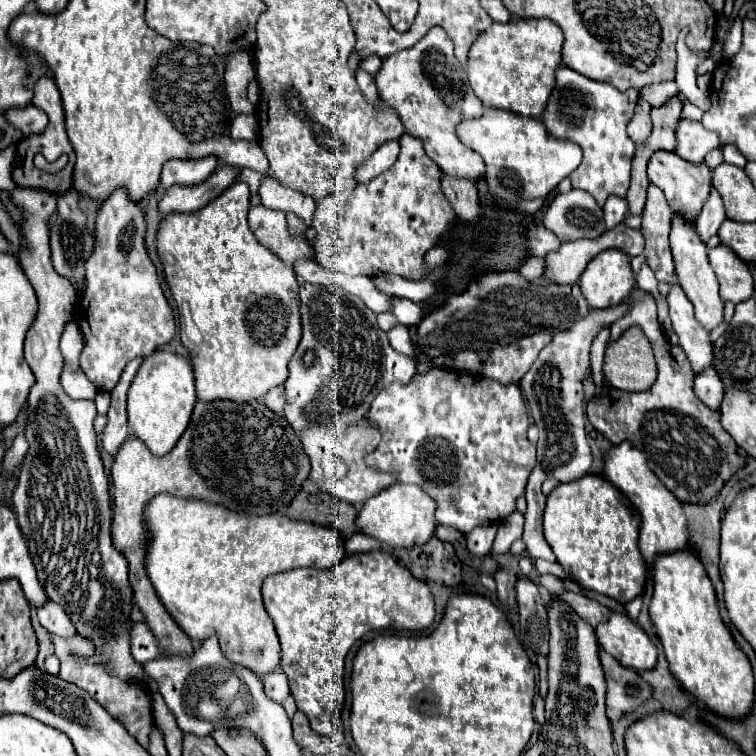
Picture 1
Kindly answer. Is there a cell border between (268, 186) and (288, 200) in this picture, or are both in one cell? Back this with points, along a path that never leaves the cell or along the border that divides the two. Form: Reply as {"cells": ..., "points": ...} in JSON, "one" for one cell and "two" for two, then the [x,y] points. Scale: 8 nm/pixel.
{"cells":"one","points":[[281,201]]}

